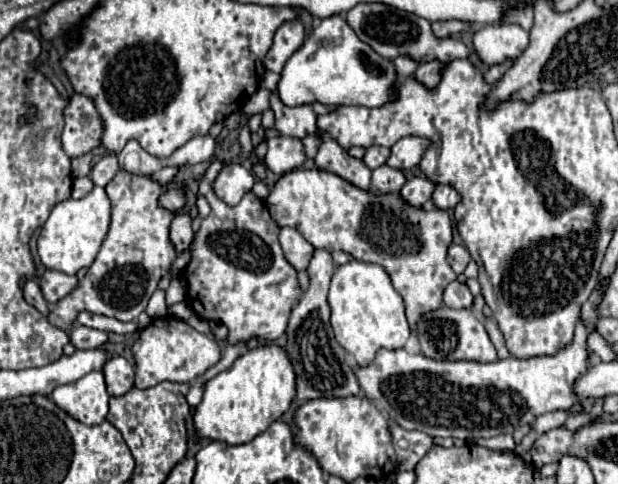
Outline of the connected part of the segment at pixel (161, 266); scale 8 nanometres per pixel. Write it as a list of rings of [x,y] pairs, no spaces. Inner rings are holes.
[[[120,170],[114,180],[108,182],[106,194],[112,202],[112,220],[102,248],[82,282],[68,296],[58,300],[46,316],[52,326],[64,332],[72,328],[72,322],[84,310],[122,322],[136,320],[138,314],[146,310],[158,280],[168,274],[170,264],[176,260],[176,250],[168,238],[174,212],[160,206],[158,198],[162,186],[156,180]]]

